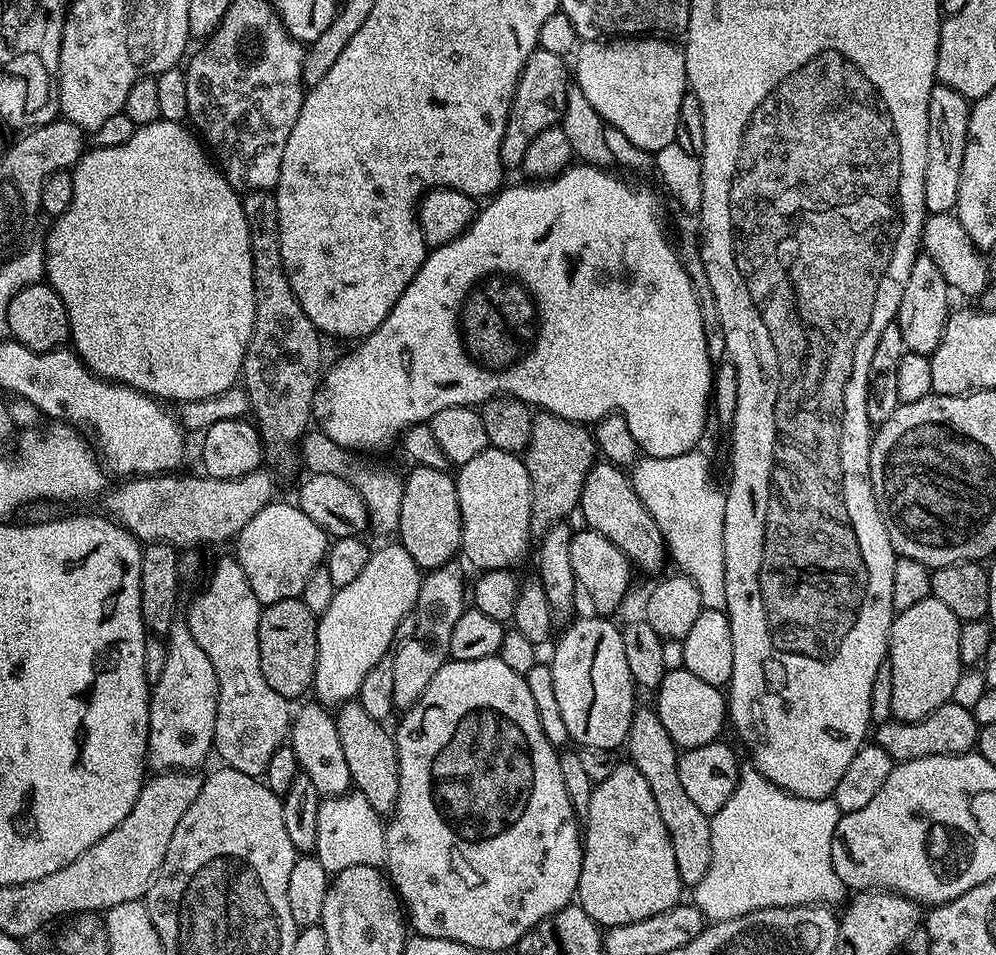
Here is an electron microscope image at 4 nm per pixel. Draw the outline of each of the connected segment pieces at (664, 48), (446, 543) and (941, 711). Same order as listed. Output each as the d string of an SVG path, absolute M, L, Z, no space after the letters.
M605 38L583 41L574 52L575 87L586 94L590 106L594 106L607 127L622 130L622 134L626 134L634 146L650 154L662 150L662 146L675 144L678 109L682 107L684 93L689 91L684 53L672 44L675 43L668 38Z
M419 466L411 470L413 472L402 480L404 493L398 542L422 570L453 563L455 556L452 555L461 551L462 538L462 514L458 506L456 481L445 470L430 470Z
M949 702L938 706L926 718L918 722L902 722L895 718L879 725L874 732L874 742L894 762L901 760L917 760L931 756L961 756L963 752L975 749L976 739L980 733L980 725L976 723L971 707L967 703Z

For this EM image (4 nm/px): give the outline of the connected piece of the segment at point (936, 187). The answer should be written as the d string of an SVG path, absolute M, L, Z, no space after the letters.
M939 82L930 90L928 107L928 149L924 175L924 211L928 214L952 212L958 202L958 182L962 182L962 158L966 154L966 138L972 113L970 101L958 90Z

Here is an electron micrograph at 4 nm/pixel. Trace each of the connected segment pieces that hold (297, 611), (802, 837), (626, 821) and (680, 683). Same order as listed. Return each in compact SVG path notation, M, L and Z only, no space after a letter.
M286 598L282 602L263 605L258 622L258 654L262 662L262 678L266 678L266 683L286 698L300 696L307 688L309 691L313 687L312 679L316 673L318 658L317 619L317 613L312 612L302 598Z
M751 766L741 767L740 781L726 806L710 817L710 868L702 882L694 885L694 903L705 921L729 920L763 908L837 906L846 900L842 878L834 870L832 839L842 813L835 799L798 798L769 780Z
M631 762L617 763L614 774L593 787L588 815L582 824L582 843L584 857L576 896L580 908L596 925L613 928L626 922L642 922L642 918L654 918L654 914L662 914L662 910L670 910L681 903L680 891L685 891L686 885L680 880L678 866L674 863L670 834L666 826L662 826L658 806L654 806L650 782L642 778Z
M684 667L665 672L660 687L655 689L656 704L654 711L666 726L666 734L676 744L677 749L687 750L715 744L721 739L720 731L728 720L728 702L721 689L710 686L710 682L702 682L702 678L690 674Z

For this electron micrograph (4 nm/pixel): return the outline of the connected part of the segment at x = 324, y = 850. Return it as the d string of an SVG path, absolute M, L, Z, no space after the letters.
M349 790L343 796L321 799L318 806L318 842L315 858L330 874L350 870L350 866L374 866L380 868L386 861L385 821L381 813L366 802L361 792Z

